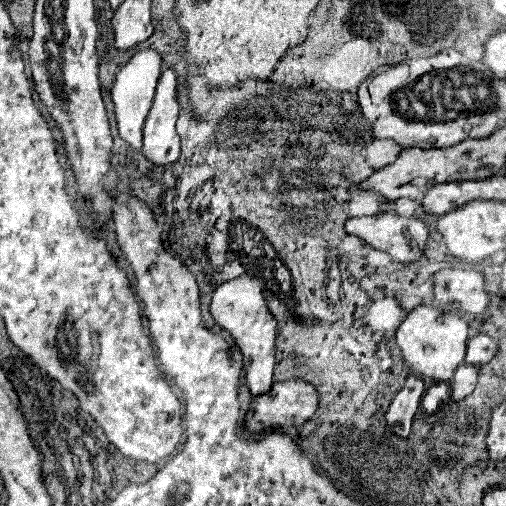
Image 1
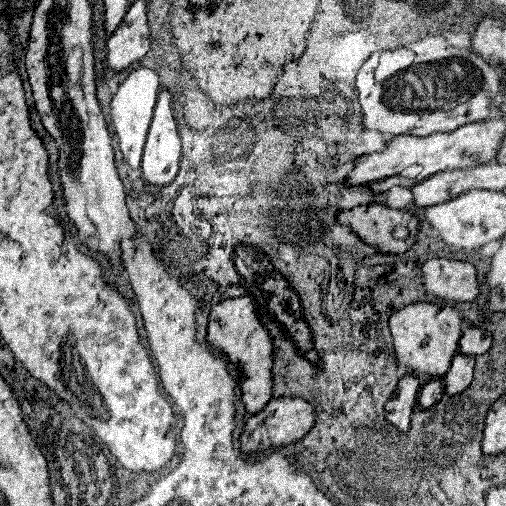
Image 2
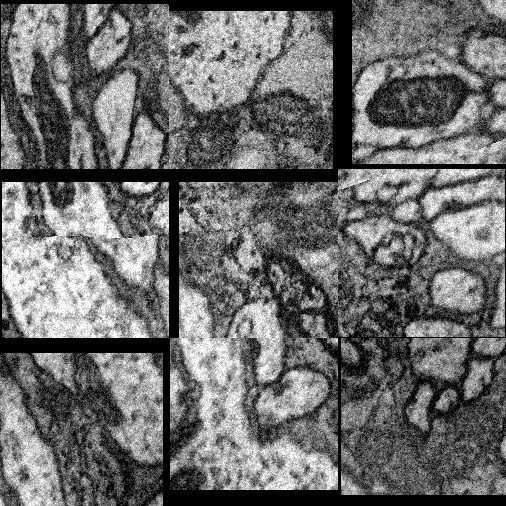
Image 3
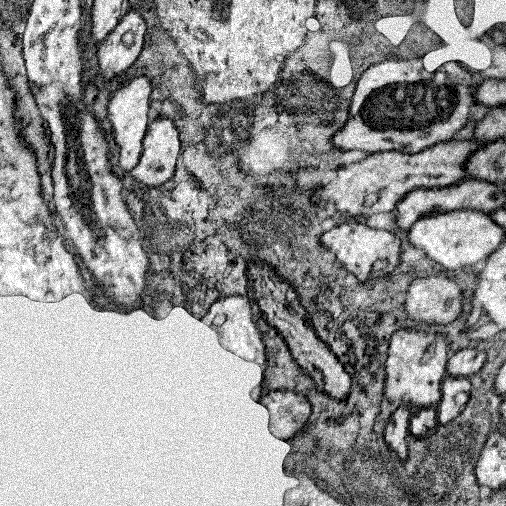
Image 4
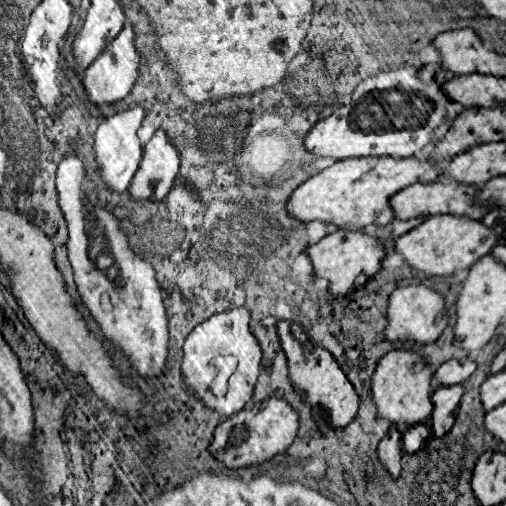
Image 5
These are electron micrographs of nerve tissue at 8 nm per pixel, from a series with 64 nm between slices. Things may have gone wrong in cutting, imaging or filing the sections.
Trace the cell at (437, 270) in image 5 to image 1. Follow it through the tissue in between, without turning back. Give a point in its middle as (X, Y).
(480, 229)

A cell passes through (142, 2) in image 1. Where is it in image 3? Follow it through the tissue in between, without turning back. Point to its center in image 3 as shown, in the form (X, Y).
(108, 47)

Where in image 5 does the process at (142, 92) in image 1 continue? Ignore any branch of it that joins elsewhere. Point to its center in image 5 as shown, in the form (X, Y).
(118, 151)

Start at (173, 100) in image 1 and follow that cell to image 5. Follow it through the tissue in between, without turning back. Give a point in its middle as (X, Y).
(160, 166)

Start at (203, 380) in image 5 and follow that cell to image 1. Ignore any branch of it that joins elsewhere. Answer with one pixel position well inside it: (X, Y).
(238, 306)

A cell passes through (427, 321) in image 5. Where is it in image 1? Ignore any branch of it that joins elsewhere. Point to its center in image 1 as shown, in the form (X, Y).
(464, 290)

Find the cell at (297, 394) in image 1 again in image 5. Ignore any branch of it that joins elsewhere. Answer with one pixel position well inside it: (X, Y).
(248, 439)

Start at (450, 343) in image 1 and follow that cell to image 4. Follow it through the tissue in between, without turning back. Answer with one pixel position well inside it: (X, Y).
(416, 361)

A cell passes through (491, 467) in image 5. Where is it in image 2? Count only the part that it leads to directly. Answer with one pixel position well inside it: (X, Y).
(500, 430)

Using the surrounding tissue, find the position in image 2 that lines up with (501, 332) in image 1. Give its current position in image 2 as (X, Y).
(500, 319)

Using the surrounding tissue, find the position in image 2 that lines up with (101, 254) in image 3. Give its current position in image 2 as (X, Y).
(84, 257)

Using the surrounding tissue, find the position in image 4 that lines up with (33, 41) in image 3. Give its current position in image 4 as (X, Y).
(49, 34)

